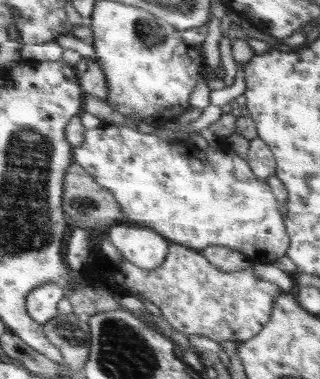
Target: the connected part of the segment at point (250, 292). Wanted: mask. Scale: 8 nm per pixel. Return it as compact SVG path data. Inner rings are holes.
M169 242L168 253L161 266L153 270L147 270L122 258L120 263L113 263L110 259L102 256L98 248L91 251L90 261L86 269L80 271L72 270L72 275L77 283L77 289L93 287L95 279L99 279L118 293L126 295L141 295L154 303L162 311L162 315L168 323L180 333L188 336L190 334L200 334L212 339L212 341L235 341L237 343L252 339L261 329L262 326L270 319L272 313L273 301L278 294L282 293L276 284L256 278L250 269L226 272L212 265L198 250Z

